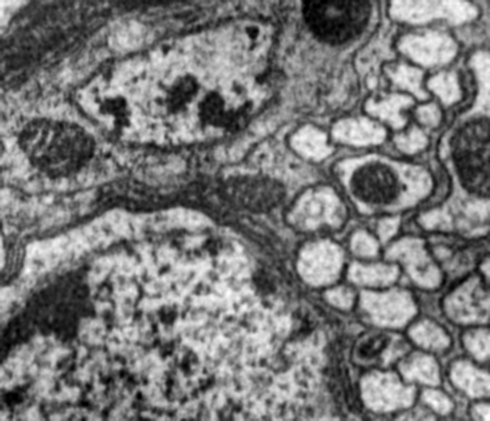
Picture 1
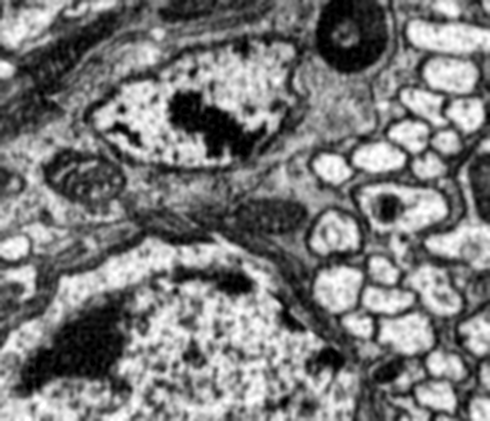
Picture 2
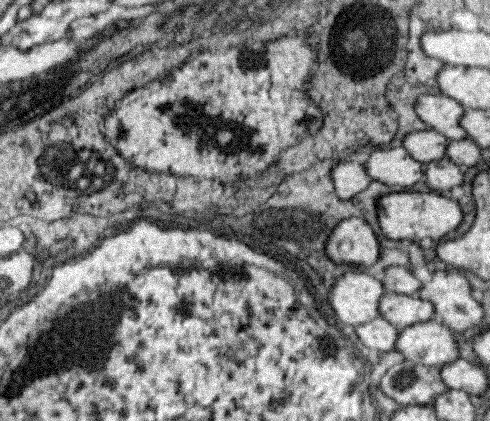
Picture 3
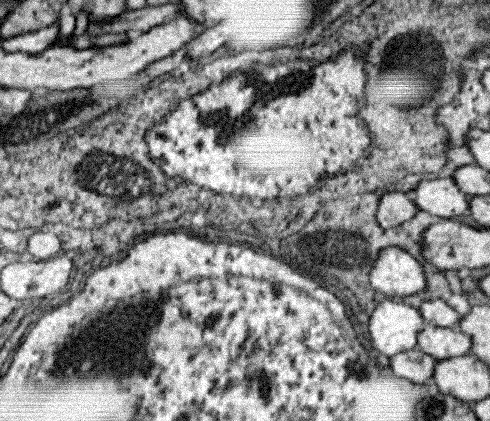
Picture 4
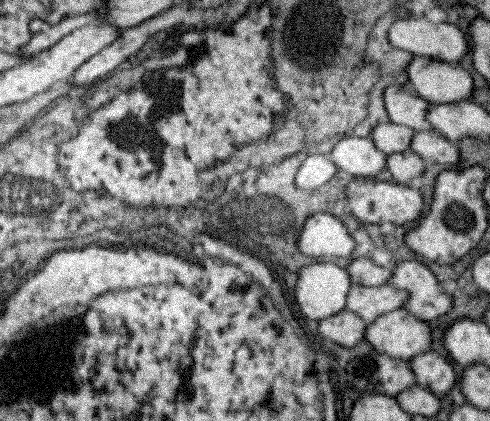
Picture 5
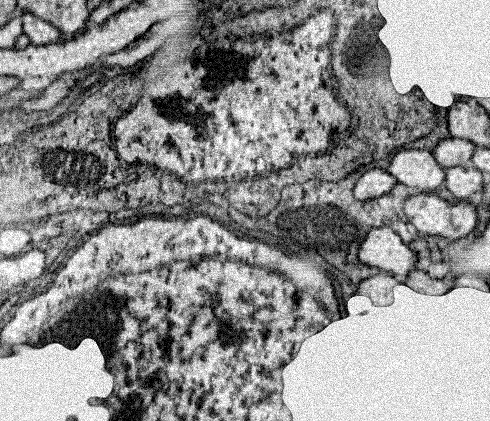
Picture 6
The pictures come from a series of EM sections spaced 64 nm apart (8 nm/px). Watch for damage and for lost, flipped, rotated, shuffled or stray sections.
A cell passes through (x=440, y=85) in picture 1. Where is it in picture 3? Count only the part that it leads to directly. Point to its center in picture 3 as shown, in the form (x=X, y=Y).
(x=485, y=127)

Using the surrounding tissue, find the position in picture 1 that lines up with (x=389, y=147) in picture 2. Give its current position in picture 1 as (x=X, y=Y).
(x=377, y=123)

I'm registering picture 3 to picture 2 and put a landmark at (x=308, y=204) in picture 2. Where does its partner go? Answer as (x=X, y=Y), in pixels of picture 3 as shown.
(x=317, y=212)

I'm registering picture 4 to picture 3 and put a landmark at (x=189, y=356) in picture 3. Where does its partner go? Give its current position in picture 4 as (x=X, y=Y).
(x=216, y=372)

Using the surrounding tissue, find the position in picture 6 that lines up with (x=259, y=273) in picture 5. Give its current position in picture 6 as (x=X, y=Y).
(x=309, y=284)

